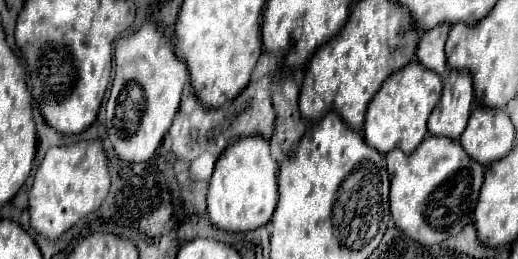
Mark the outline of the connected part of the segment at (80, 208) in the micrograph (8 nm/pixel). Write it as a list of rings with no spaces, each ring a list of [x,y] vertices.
[[[80,140],[68,146],[54,146],[46,152],[30,190],[32,228],[54,240],[72,228],[80,218],[92,214],[108,196],[108,158],[100,140]]]

